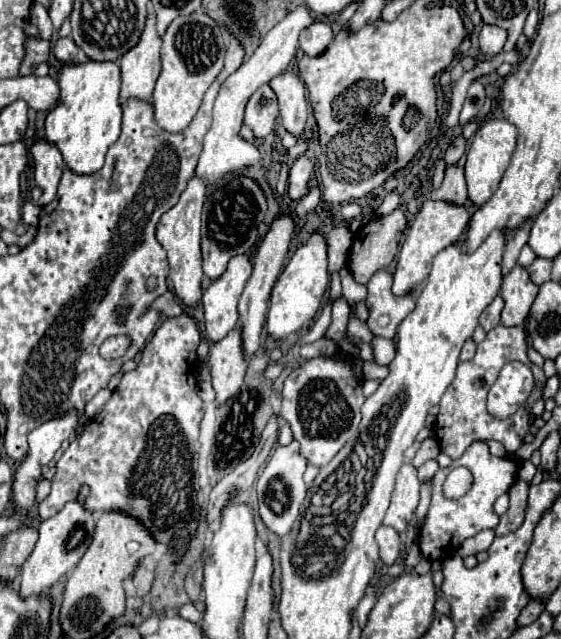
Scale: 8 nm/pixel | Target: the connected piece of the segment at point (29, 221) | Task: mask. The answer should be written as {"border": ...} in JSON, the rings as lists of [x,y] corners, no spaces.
{"border":[[[27,201],[22,207],[22,221],[27,226],[38,226],[41,208]]]}

